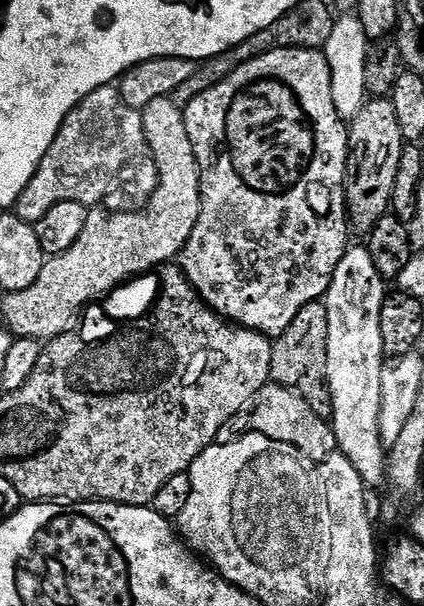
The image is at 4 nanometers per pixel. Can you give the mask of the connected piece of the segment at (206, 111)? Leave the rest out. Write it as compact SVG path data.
M275 46L272 52L260 51L249 62L245 62L237 70L233 70L233 74L229 74L229 78L225 78L217 86L213 86L213 90L205 90L205 94L197 94L197 98L193 98L193 102L189 102L189 106L182 109L185 120L185 127L189 132L189 139L193 144L193 151L196 154L197 162L200 168L200 194L202 196L202 204L200 206L200 217L197 218L197 224L193 227L193 232L185 242L184 248L180 250L177 257L178 267L182 268L183 273L187 275L187 280L199 292L199 296L213 309L215 313L230 320L232 325L241 328L252 328L253 331L261 333L268 338L277 338L285 330L289 330L289 326L293 322L293 318L297 318L297 314L301 314L301 310L310 304L322 301L327 295L333 274L337 270L337 266L341 262L341 258L349 247L347 241L347 228L349 232L349 211L347 208L347 154L349 151L349 128L345 120L339 116L337 107L333 102L333 89L330 86L330 68L329 62L326 60L322 51L303 48L286 48Z

